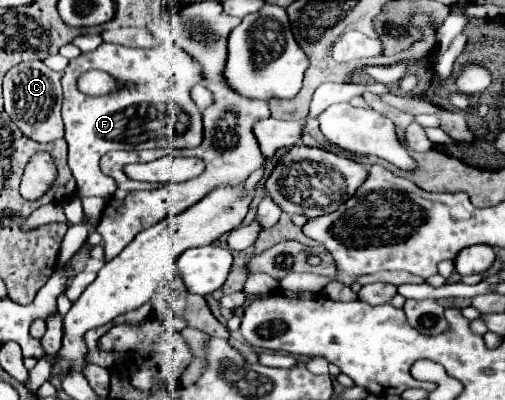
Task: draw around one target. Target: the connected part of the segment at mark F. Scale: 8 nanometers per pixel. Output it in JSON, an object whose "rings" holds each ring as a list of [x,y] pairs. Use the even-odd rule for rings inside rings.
{"rings":[[[100,44],[94,52],[80,54],[78,58],[70,60],[68,68],[62,76],[64,88],[64,104],[62,104],[62,118],[66,126],[66,142],[68,142],[68,166],[76,178],[78,190],[82,196],[112,196],[116,190],[116,180],[102,174],[98,162],[102,154],[110,150],[144,150],[144,148],[192,148],[202,142],[202,112],[190,98],[192,86],[202,82],[202,68],[196,60],[178,46],[172,48],[124,48],[118,44]],[[86,70],[104,70],[114,74],[118,80],[134,84],[132,90],[122,90],[116,96],[86,96],[78,92],[76,80]]]}

